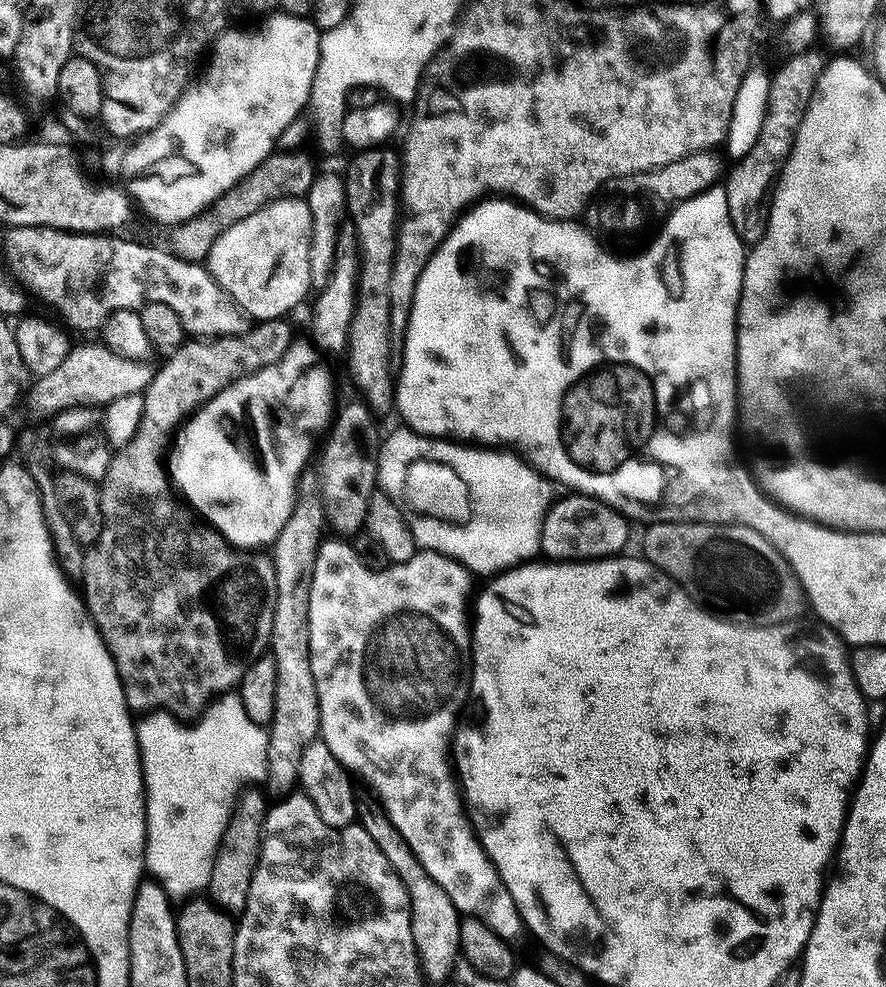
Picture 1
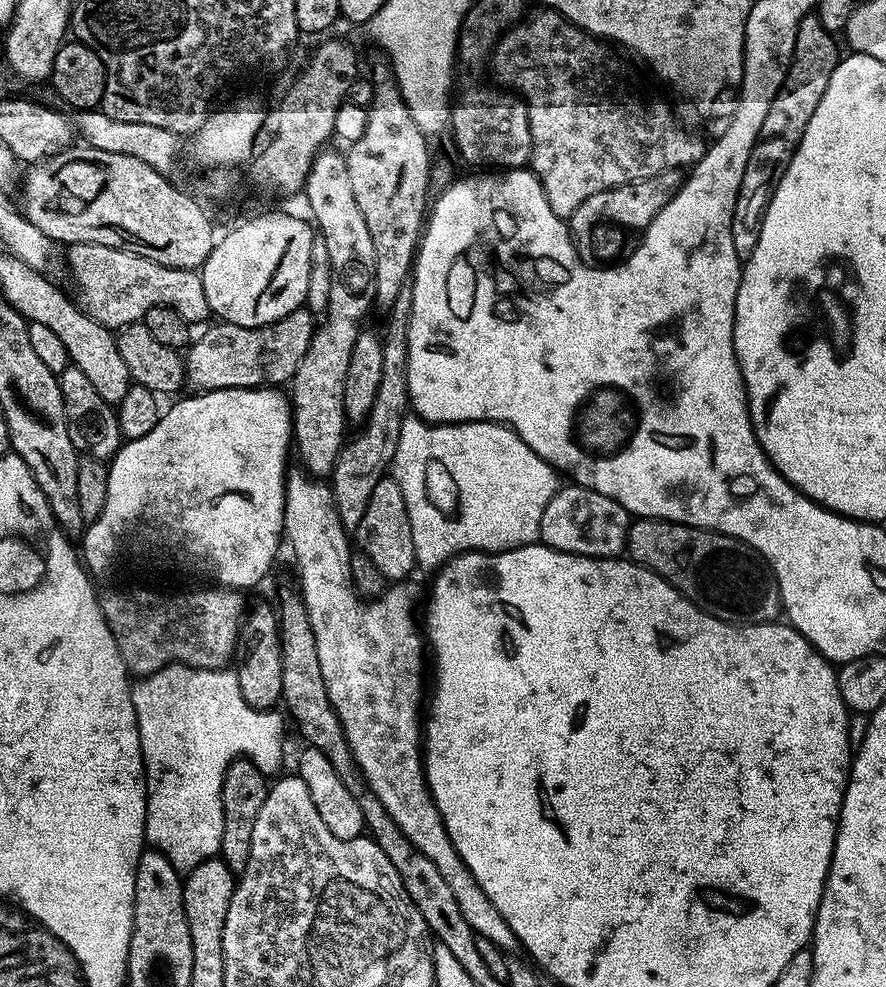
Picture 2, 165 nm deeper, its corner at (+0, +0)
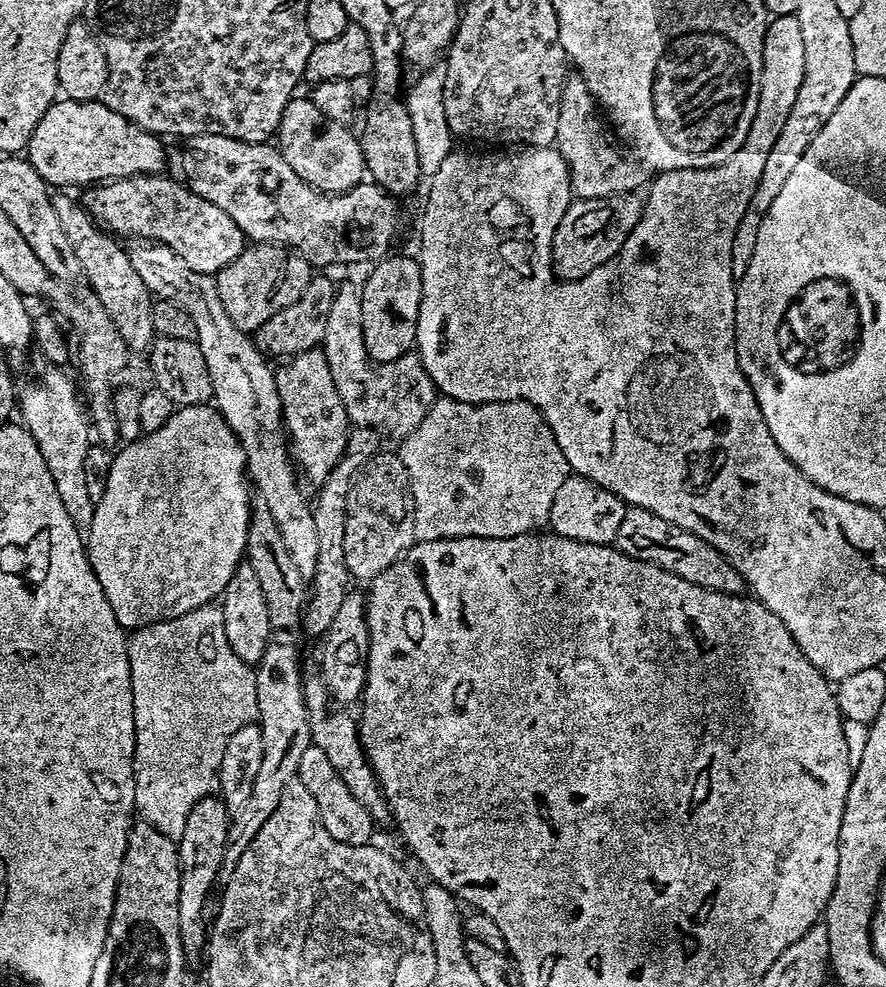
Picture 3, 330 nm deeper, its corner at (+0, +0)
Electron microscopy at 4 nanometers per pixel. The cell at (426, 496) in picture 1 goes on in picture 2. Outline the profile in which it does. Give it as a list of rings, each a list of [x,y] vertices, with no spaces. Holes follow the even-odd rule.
[[[415,414],[405,416],[402,422],[402,434],[398,434],[398,450],[394,450],[390,476],[391,479],[398,482],[398,486],[402,490],[402,498],[406,498],[406,510],[410,518],[410,534],[414,538],[417,561],[421,565],[443,566],[453,556],[458,556],[462,552],[477,550],[481,552],[507,552],[513,548],[520,548],[524,544],[537,543],[540,540],[542,514],[546,510],[550,498],[554,498],[554,494],[558,490],[557,469],[553,468],[551,464],[547,464],[538,454],[534,454],[534,450],[530,450],[530,446],[526,446],[523,438],[517,432],[512,431],[509,425],[497,424],[490,420],[471,420],[468,424],[429,424],[421,416]]]

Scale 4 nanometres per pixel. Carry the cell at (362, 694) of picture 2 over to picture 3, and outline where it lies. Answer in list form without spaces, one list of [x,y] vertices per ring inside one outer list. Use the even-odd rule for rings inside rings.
[[[148,242],[140,247],[144,248],[134,252],[134,259],[149,292],[153,297],[174,302],[174,306],[182,306],[182,310],[194,318],[195,342],[202,350],[206,370],[210,370],[214,407],[222,414],[230,430],[234,430],[244,451],[251,483],[255,491],[256,488],[260,491],[257,492],[259,499],[270,506],[270,514],[274,514],[274,522],[278,522],[278,530],[282,530],[282,539],[290,549],[294,566],[298,566],[304,581],[311,581],[318,562],[318,530],[314,530],[309,497],[307,500],[300,489],[298,468],[292,459],[290,441],[284,427],[284,411],[278,398],[276,374],[273,365],[268,365],[271,364],[269,357],[256,349],[249,333],[230,322],[230,314],[226,314],[226,306],[222,306],[222,298],[218,294],[215,276],[190,270],[190,266],[186,266],[186,262],[182,262],[182,258],[178,258],[178,254],[165,244]]]

